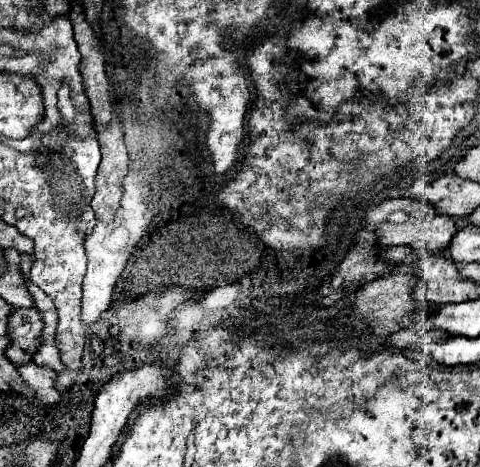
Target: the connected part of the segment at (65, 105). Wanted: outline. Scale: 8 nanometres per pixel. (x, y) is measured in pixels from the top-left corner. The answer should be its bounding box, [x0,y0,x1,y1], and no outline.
[59,86,75,120]

